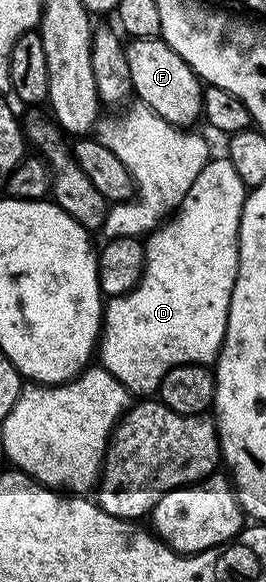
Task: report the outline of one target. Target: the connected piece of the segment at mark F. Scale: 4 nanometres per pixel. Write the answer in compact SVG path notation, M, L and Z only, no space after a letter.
M161 37L153 39L131 39L126 44L127 60L129 61L129 77L134 94L139 95L138 102L142 106L153 109L167 123L173 124L180 129L190 128L191 123L200 122L203 114L203 88L199 76L193 73L191 68L179 54Z

